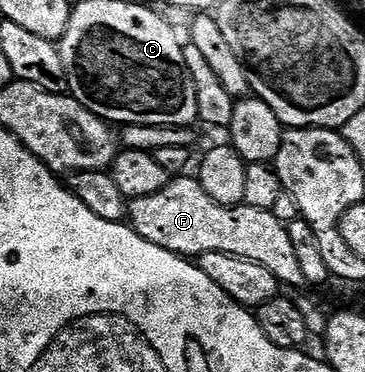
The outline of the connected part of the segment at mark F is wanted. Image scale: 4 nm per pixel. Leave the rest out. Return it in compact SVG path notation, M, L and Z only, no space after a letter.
M176 175L168 180L162 191L154 191L154 195L142 195L128 201L127 220L132 230L142 239L154 243L154 247L162 247L166 251L176 253L185 259L199 259L210 251L222 251L226 255L238 255L242 259L250 259L254 263L262 263L262 267L270 267L280 280L281 286L300 287L305 284L302 266L294 256L294 247L290 244L287 224L276 218L270 209L259 209L249 205L223 205L214 203L210 195L202 187L202 183L189 175Z

